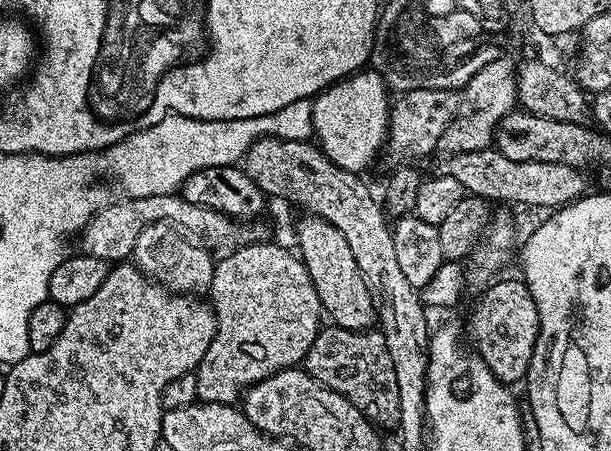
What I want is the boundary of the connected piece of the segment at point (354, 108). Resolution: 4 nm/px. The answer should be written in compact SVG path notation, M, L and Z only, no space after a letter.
M362 68L348 78L334 82L312 99L316 145L339 168L365 172L377 149L386 145L390 105L391 91L372 68Z

